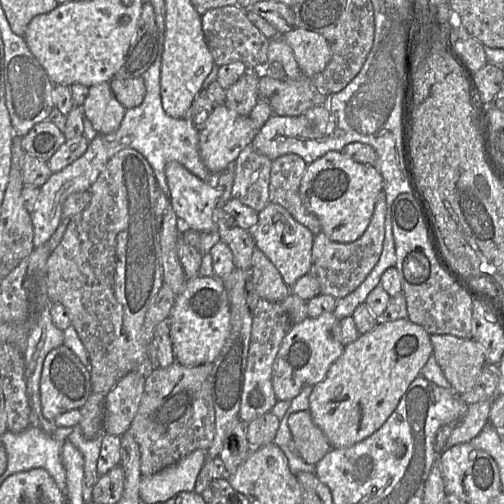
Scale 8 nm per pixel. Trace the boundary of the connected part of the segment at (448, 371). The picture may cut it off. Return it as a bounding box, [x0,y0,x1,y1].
[430,334,486,395]

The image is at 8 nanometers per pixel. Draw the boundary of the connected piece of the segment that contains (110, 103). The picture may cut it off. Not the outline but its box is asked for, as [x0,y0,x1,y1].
[82,82,126,135]

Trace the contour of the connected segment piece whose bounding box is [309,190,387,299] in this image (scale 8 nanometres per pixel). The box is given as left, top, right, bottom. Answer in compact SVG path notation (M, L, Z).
M382 190L378 196L370 224L358 240L352 243L339 243L331 240L323 232L315 235L309 273L319 282L321 294L341 299L352 293L364 282L378 263L383 251L386 212L386 194Z

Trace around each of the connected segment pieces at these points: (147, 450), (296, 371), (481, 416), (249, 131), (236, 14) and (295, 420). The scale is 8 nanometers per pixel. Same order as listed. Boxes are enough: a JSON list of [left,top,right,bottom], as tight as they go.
[[129,360,215,478],[272,312,343,401],[446,400,493,449],[199,103,259,174],[201,5,270,69],[288,410,331,464]]

